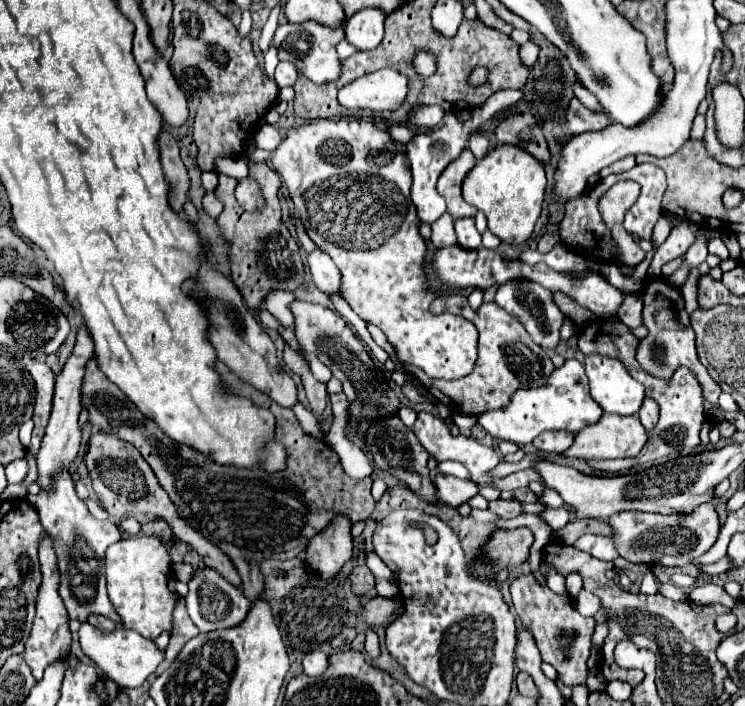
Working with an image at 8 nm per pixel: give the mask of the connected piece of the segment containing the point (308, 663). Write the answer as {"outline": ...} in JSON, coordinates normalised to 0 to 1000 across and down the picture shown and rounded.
{"outline":[[[419,922],[419,925],[413,925],[408,931],[405,942],[408,942],[408,953],[411,956],[430,956],[440,945],[440,928],[432,925],[432,922]]]}

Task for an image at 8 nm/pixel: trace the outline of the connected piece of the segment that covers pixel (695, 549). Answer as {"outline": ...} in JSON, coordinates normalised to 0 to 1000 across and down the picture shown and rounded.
{"outline":[[[956,712],[940,715],[926,729],[878,729],[878,727],[830,727],[816,735],[824,749],[824,769],[830,783],[848,797],[886,797],[886,800],[923,800],[929,792],[937,792],[964,763],[966,738],[961,718]]]}

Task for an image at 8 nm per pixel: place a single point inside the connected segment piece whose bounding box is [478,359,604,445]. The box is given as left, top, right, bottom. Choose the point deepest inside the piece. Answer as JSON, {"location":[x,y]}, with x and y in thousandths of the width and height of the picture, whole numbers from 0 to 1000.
{"location":[756,569]}

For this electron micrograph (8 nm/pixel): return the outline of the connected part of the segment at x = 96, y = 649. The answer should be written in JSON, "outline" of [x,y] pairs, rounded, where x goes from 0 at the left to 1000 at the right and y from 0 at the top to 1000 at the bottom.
{"outline":[[[118,880],[107,885],[105,891],[107,899],[107,916],[113,928],[118,928],[145,962],[150,962],[158,973],[188,973],[201,953],[212,948],[212,942],[220,936],[220,922],[215,922],[207,908],[188,902],[183,894],[158,888],[148,897],[134,897],[132,888],[121,885]]]}

